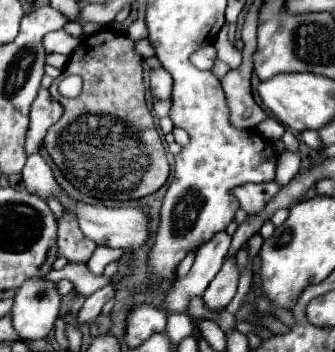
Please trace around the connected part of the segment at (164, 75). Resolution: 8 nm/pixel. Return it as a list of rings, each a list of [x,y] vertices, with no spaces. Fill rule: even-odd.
[[[165,69],[151,71],[151,99],[171,99],[173,79]]]

